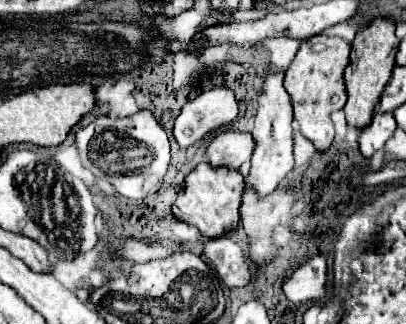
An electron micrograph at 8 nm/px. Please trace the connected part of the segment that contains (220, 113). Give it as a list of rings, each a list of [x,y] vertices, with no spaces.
[[[212,88],[188,100],[174,124],[174,138],[180,148],[190,148],[206,134],[234,122],[238,116],[238,102],[228,88]]]

